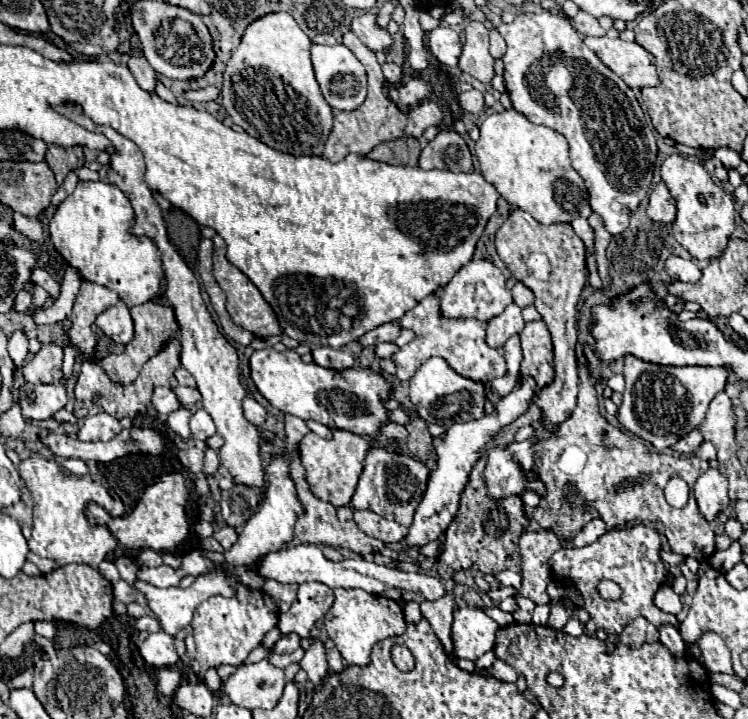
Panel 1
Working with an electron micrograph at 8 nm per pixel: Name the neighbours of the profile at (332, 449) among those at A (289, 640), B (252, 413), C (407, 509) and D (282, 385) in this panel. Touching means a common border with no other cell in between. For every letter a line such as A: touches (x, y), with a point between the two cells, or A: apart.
A: apart
B: apart
C: touches (359, 476)
D: touches (351, 431)

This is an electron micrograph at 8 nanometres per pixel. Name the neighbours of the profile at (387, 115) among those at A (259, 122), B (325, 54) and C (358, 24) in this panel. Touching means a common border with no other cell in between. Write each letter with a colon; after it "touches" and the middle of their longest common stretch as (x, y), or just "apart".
A: touches (329, 133)
B: touches (366, 77)
C: touches (361, 40)

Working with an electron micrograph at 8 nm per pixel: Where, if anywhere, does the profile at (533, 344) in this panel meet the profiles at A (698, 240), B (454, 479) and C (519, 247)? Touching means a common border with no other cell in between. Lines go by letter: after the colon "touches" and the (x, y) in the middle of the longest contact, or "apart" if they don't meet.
A: apart
B: touches (532, 378)
C: touches (552, 353)

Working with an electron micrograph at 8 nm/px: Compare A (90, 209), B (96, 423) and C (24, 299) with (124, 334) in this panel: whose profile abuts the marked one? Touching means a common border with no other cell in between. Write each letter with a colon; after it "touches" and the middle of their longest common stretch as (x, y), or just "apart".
A: touches (124, 302)
B: apart
C: apart

